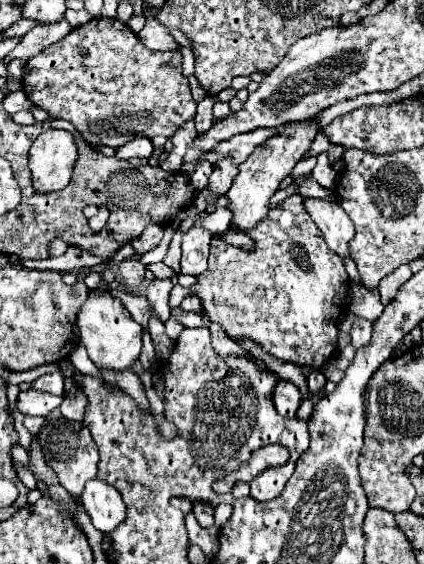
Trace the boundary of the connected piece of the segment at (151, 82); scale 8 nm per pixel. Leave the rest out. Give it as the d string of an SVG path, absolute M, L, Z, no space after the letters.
M93 17L89 23L75 27L67 37L43 49L23 71L23 91L39 109L47 111L51 119L65 119L75 125L83 141L89 145L123 147L133 137L171 137L181 123L195 117L197 103L191 97L189 81L181 75L179 51L151 51L139 37L119 19Z

